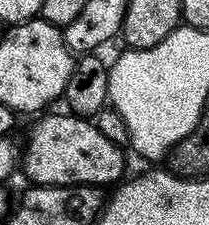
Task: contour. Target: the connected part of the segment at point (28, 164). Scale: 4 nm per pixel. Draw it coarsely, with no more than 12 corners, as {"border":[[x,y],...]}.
{"border":[[69,111],[39,116],[20,169],[36,185],[117,186],[123,146]]}

